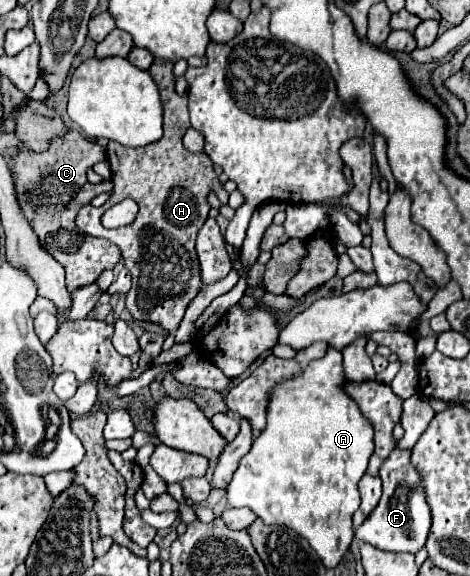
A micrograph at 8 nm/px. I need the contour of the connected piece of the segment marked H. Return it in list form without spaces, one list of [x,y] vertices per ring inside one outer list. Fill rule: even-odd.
[[[155,58],[149,74],[153,76],[161,94],[163,138],[141,148],[109,142],[107,162],[111,164],[111,182],[115,192],[101,208],[81,208],[77,214],[77,228],[89,236],[103,236],[119,246],[125,266],[133,276],[133,286],[127,292],[127,310],[131,316],[135,320],[157,322],[165,330],[175,332],[189,302],[201,288],[195,236],[207,220],[207,194],[209,190],[215,190],[222,204],[228,204],[228,200],[224,198],[222,184],[219,184],[217,174],[213,172],[213,162],[205,154],[193,154],[185,150],[181,142],[185,130],[189,128],[189,110],[187,98],[175,92],[173,64]],[[125,198],[133,198],[139,204],[137,218],[131,224],[115,230],[103,228],[101,214]]]

